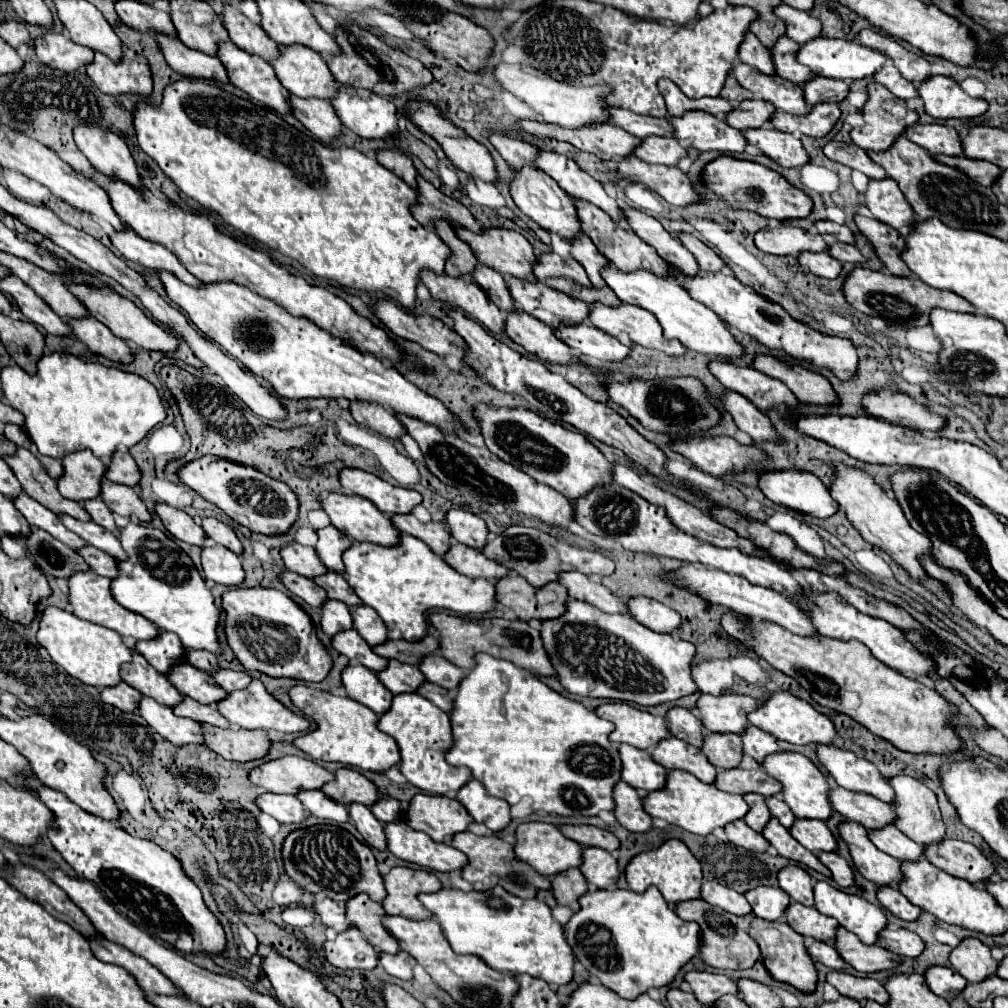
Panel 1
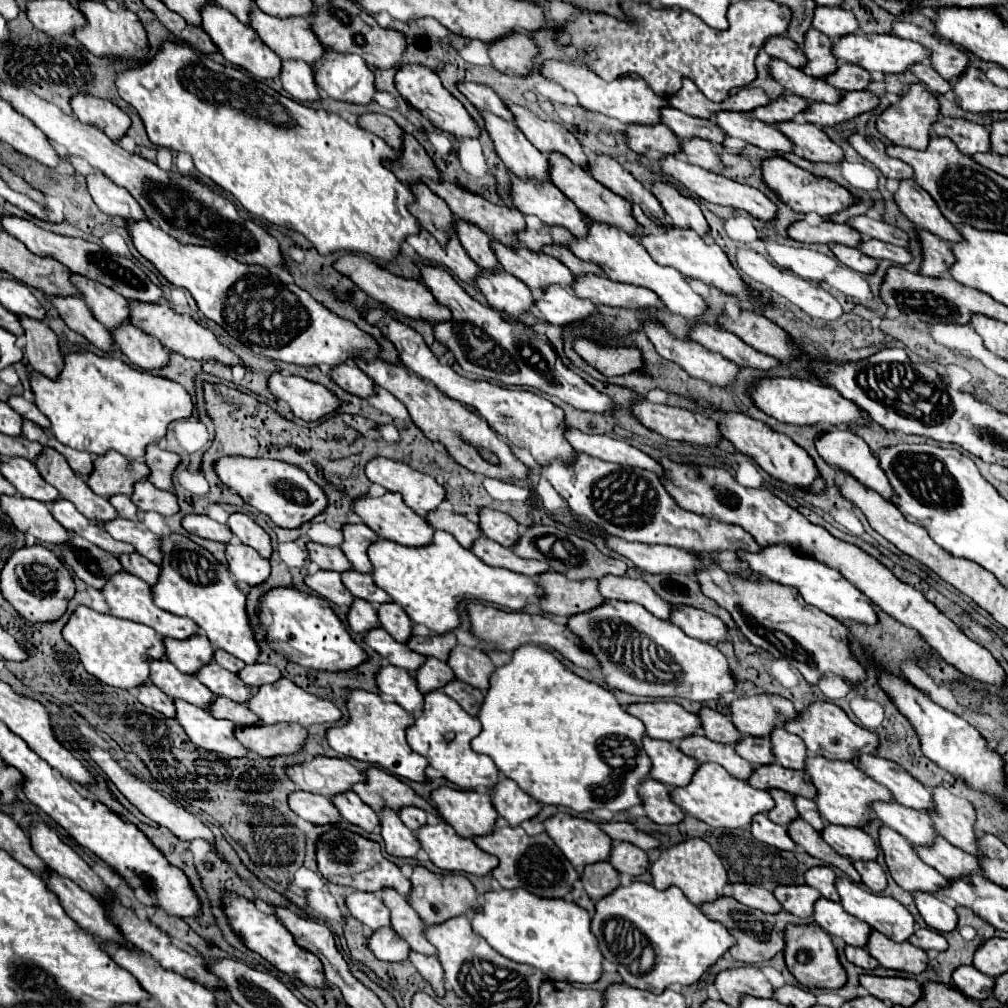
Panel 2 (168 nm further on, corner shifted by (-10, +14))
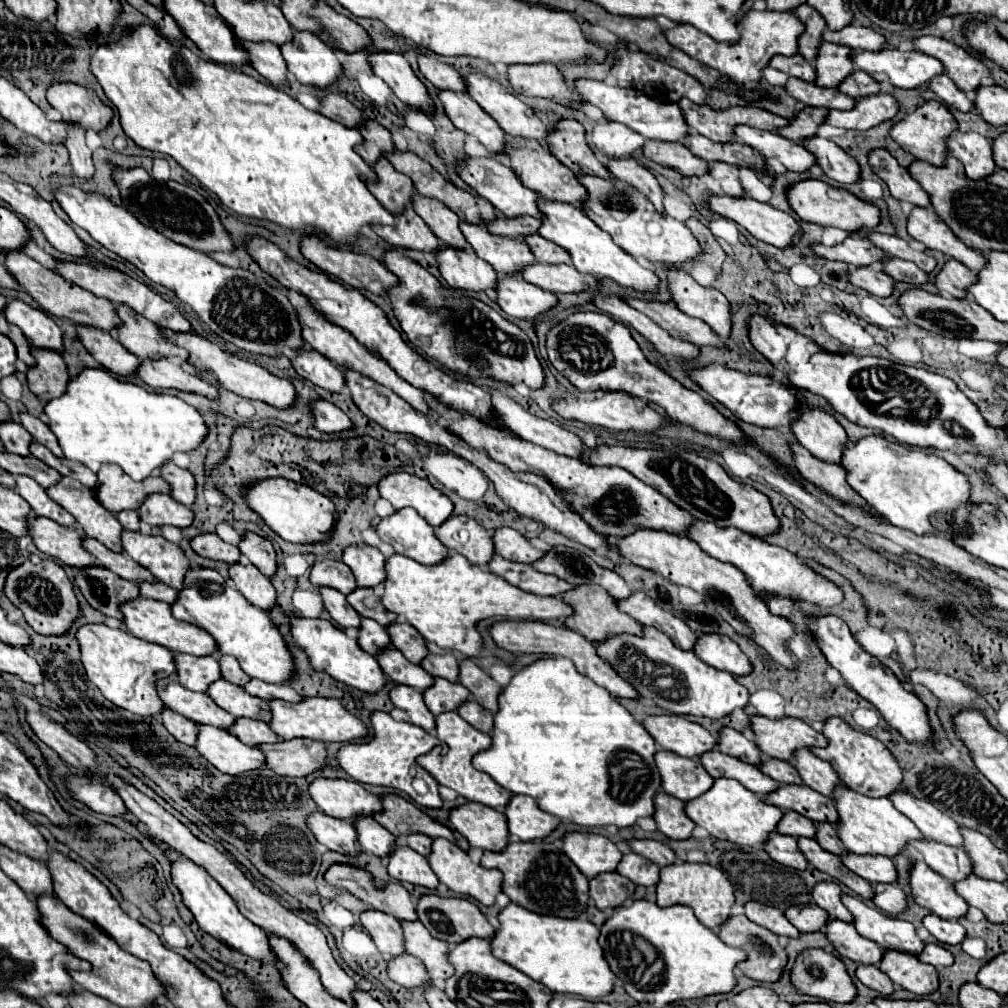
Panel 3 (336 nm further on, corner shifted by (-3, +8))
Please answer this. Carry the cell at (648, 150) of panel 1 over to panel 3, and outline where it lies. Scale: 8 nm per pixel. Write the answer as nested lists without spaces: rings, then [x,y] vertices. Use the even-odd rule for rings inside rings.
[[[712,162],[710,164],[710,174],[722,182],[722,190],[726,196],[732,196],[732,198],[742,198],[746,196],[744,192],[744,186],[740,182],[740,174],[734,166],[730,164],[724,164],[724,162]]]

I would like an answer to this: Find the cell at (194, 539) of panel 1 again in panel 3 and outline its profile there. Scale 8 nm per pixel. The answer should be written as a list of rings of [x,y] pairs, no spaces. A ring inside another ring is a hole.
[[[200,534],[192,540],[192,548],[196,554],[210,558],[210,560],[220,560],[226,564],[238,564],[242,562],[242,554],[236,546],[226,544],[218,534]]]

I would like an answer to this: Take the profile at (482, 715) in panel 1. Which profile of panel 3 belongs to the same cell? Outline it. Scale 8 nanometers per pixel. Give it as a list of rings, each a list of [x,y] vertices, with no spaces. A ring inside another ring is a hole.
[[[546,658],[546,660],[538,660],[530,666],[526,666],[524,670],[520,670],[510,684],[502,690],[500,698],[500,710],[494,716],[494,732],[492,732],[492,748],[480,752],[474,756],[474,768],[480,772],[486,772],[496,784],[500,784],[502,788],[510,790],[512,794],[526,794],[532,796],[538,806],[548,812],[554,814],[558,818],[572,818],[576,824],[586,826],[586,828],[594,828],[594,826],[616,826],[616,828],[626,828],[626,826],[634,826],[638,818],[642,816],[652,816],[654,814],[654,796],[660,792],[660,772],[656,768],[654,762],[654,754],[658,752],[658,746],[654,742],[654,738],[648,734],[648,730],[610,694],[606,692],[606,688],[594,684],[588,676],[580,676],[580,672],[576,672],[574,662],[568,658]]]

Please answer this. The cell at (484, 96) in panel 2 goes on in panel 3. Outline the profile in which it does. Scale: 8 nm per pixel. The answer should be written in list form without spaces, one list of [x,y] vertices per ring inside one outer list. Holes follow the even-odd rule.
[[[418,56],[418,68],[420,74],[430,80],[436,88],[446,88],[446,90],[454,90],[454,92],[466,92],[466,84],[460,78],[460,74],[446,62],[436,60],[436,58],[428,58],[428,56]]]

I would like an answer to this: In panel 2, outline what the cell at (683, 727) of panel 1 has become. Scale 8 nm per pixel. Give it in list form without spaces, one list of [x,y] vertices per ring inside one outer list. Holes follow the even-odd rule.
[[[703,706],[699,712],[699,720],[701,720],[701,732],[713,742],[735,744],[741,738],[739,730],[733,726],[733,722],[725,714],[721,714],[713,708]]]

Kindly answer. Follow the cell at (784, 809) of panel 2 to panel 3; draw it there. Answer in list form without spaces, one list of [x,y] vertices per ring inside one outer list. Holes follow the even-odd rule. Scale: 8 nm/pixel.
[[[786,810],[782,820],[778,822],[778,832],[794,836],[794,838],[800,838],[800,836],[814,838],[814,822],[806,820],[804,816],[798,816],[798,812]]]

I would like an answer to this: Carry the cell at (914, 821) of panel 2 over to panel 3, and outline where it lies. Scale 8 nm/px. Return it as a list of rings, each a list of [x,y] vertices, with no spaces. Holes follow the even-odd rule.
[[[924,840],[924,842],[914,842],[912,848],[916,848],[924,862],[938,872],[940,876],[958,882],[964,880],[966,876],[974,874],[970,864],[970,856],[966,856],[966,852],[962,848],[954,848],[954,846],[946,846],[946,844],[938,844],[934,840]]]

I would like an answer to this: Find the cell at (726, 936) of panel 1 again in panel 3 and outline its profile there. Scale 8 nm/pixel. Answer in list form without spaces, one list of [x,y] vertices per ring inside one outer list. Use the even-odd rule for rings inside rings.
[[[732,916],[726,924],[720,926],[718,930],[718,936],[728,944],[728,946],[734,946],[734,948],[742,948],[748,952],[748,960],[742,962],[738,966],[738,970],[752,978],[752,980],[758,980],[758,982],[778,982],[784,968],[786,968],[786,962],[788,962],[788,954],[786,950],[780,946],[778,942],[778,936],[774,936],[774,932],[750,922],[746,916]]]

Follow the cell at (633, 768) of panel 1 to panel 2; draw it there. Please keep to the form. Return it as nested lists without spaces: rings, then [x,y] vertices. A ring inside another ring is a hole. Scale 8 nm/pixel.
[[[643,736],[643,750],[653,762],[649,776],[667,786],[687,786],[699,766],[699,762],[685,756],[673,742]]]

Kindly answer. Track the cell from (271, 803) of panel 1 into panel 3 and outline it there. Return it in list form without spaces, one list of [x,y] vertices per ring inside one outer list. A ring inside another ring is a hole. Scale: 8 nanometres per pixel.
[[[316,812],[308,820],[310,830],[314,832],[316,840],[324,844],[328,850],[346,854],[346,856],[360,856],[362,848],[358,844],[358,834],[352,824],[346,820],[338,820],[332,816],[326,816],[322,812]]]

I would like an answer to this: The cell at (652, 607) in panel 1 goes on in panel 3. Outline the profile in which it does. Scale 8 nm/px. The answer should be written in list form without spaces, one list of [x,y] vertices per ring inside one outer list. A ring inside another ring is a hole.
[[[702,634],[696,642],[694,654],[710,664],[712,668],[730,672],[734,676],[746,676],[752,672],[748,656],[740,650],[736,642],[718,634]]]

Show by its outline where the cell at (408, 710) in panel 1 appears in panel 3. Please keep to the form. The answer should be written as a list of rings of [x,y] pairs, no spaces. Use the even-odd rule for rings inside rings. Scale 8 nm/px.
[[[444,712],[440,716],[436,716],[436,736],[438,740],[442,740],[448,746],[448,754],[440,756],[440,754],[426,754],[418,758],[418,764],[428,770],[442,786],[448,786],[452,790],[456,790],[460,796],[464,796],[470,802],[478,802],[484,804],[488,808],[494,810],[504,810],[506,804],[510,802],[512,792],[498,786],[490,776],[486,776],[484,772],[478,772],[472,766],[472,756],[482,752],[484,748],[490,748],[490,736],[484,732],[478,732],[476,728],[472,728],[470,724],[466,724],[466,720],[462,720],[456,712]]]

